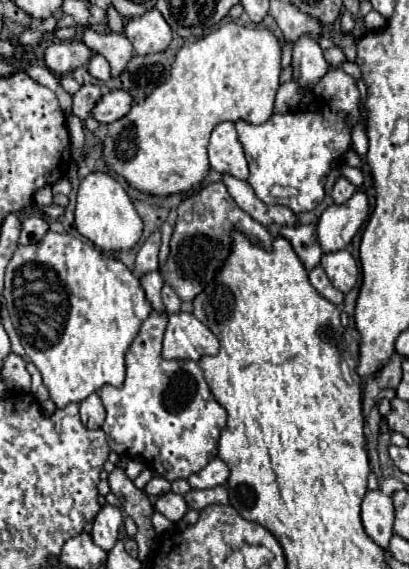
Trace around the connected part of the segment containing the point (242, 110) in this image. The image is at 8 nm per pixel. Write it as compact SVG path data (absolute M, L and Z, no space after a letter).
M223 24L201 40L183 46L177 52L171 68L171 78L163 82L143 102L133 104L133 110L121 120L107 124L107 136L101 140L101 154L109 170L123 176L135 190L151 196L185 194L197 188L209 174L207 144L213 128L221 122L245 120L263 124L273 114L273 100L279 88L281 74L281 44L263 26L247 28L241 24Z

